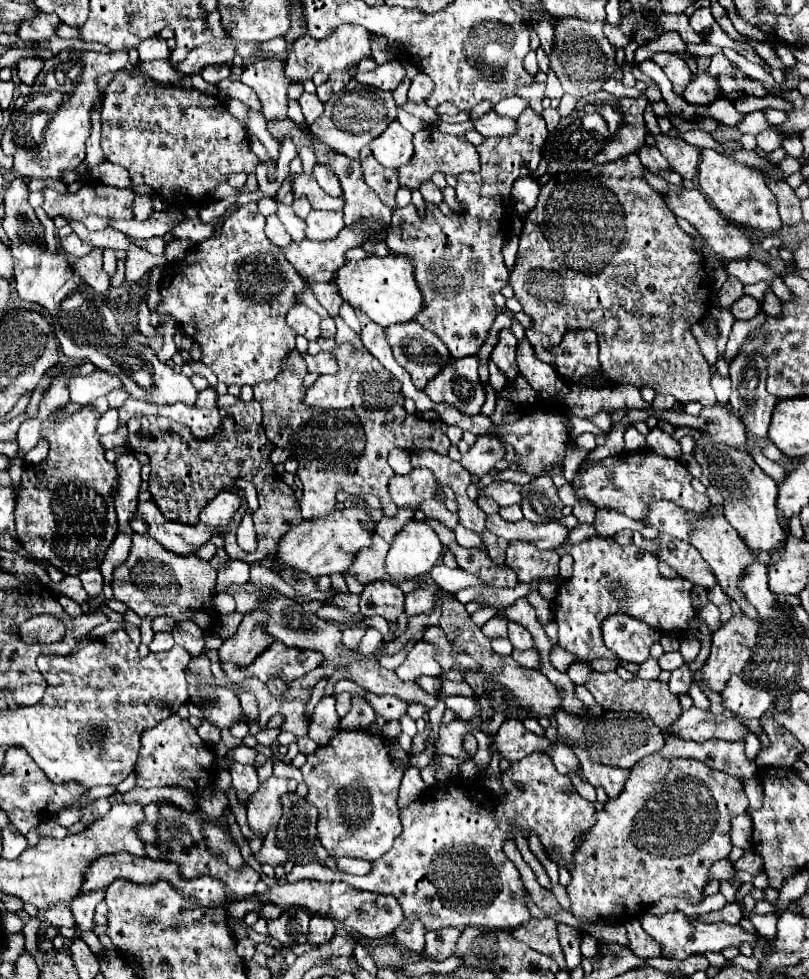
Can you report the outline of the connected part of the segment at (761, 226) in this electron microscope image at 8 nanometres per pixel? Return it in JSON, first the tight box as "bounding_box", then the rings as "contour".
{"bounding_box":[698,149,782,234],"contour":[[[703,149],[698,170],[698,184],[700,184],[700,190],[710,198],[714,208],[720,214],[724,214],[724,218],[728,218],[732,224],[760,230],[764,234],[772,234],[780,230],[782,222],[778,216],[776,196],[766,186],[766,176],[762,170],[740,164],[734,158],[724,156],[715,150]]]}

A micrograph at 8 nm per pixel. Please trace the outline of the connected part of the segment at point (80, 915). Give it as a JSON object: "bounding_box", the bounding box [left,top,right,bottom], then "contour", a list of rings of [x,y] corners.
{"bounding_box":[70,890,104,932],"contour":[[[96,890],[96,894],[78,894],[72,902],[70,902],[70,908],[74,912],[74,918],[76,918],[76,928],[86,932],[86,930],[92,930],[96,926],[94,922],[94,910],[96,910],[96,904],[104,900],[104,892]]]}

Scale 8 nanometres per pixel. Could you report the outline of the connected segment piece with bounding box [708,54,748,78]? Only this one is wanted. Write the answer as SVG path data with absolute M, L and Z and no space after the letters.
M716 54L716 56L712 56L712 62L710 62L710 66L708 66L708 74L710 74L710 76L730 74L730 76L734 76L734 78L748 78L744 72L734 70L732 62L730 62L724 54Z

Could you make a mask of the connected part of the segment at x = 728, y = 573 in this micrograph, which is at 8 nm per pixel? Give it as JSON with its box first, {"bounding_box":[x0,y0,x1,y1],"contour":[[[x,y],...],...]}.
{"bounding_box":[690,518,770,618],"contour":[[[700,518],[696,522],[692,522],[692,542],[690,542],[700,554],[702,558],[710,564],[714,576],[718,578],[718,584],[720,588],[742,608],[742,612],[748,616],[748,618],[756,618],[756,608],[746,600],[746,596],[738,590],[738,582],[740,578],[744,576],[746,568],[752,564],[752,562],[760,562],[764,566],[770,564],[770,554],[768,552],[752,552],[746,544],[744,544],[744,538],[740,538],[736,534],[736,530],[726,522],[726,518],[716,518],[716,522],[708,522],[706,518]]]}

